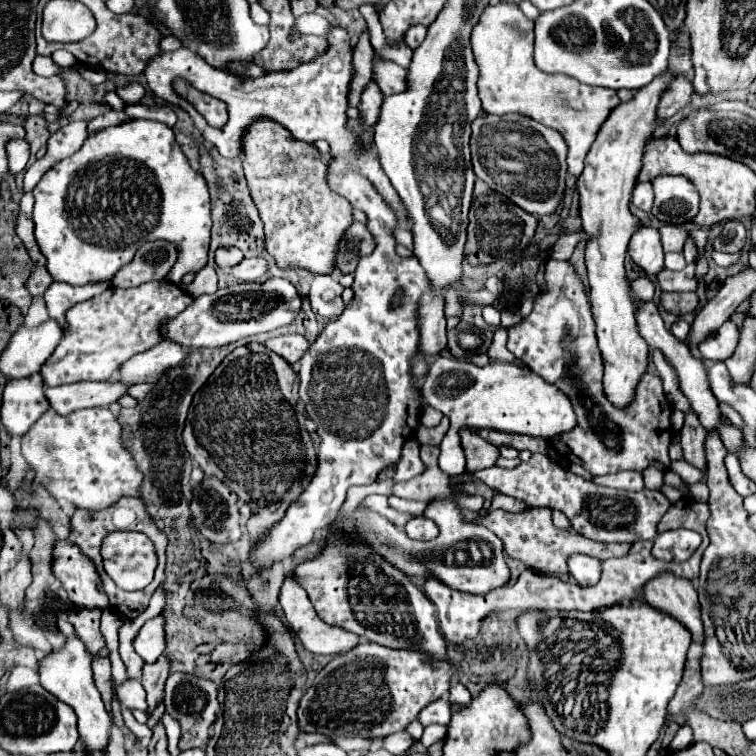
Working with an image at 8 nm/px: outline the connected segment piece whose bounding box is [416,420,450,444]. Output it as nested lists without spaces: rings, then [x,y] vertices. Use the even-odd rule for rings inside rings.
[[[442,420],[436,428],[420,428],[416,436],[422,444],[438,444],[442,440],[442,436],[448,432],[448,428],[450,428],[450,422]]]

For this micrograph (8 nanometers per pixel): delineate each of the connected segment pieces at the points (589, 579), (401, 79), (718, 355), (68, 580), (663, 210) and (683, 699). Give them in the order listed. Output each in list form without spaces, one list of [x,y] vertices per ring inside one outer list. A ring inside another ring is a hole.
[[[572,554],[568,558],[568,572],[578,584],[594,584],[600,578],[600,560],[582,554]]]
[[[374,60],[374,82],[384,96],[396,94],[406,88],[406,68],[392,60]]]
[[[726,320],[712,336],[708,336],[704,342],[700,342],[698,350],[702,354],[702,358],[706,360],[726,360],[730,356],[730,352],[734,352],[736,344],[738,344],[738,326],[732,320]]]
[[[60,540],[52,552],[52,572],[62,582],[68,598],[84,608],[108,608],[100,576],[86,554],[70,540]]]
[[[658,176],[652,180],[652,216],[662,224],[688,224],[698,212],[698,192],[682,176]]]
[[[692,644],[686,656],[686,670],[684,678],[676,690],[676,696],[670,700],[668,714],[676,714],[680,710],[690,710],[692,700],[702,692],[702,676],[700,676],[700,658],[702,658],[702,646]]]

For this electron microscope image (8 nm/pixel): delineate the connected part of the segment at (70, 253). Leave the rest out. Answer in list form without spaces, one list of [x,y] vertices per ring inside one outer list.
[[[128,120],[124,124],[118,126],[110,126],[100,130],[98,134],[86,138],[84,146],[74,152],[72,156],[56,162],[38,182],[38,186],[34,188],[34,212],[32,212],[32,220],[34,220],[34,234],[36,234],[36,242],[40,246],[40,252],[46,258],[46,268],[50,270],[52,278],[58,282],[68,282],[68,284],[90,284],[90,282],[108,282],[112,278],[114,272],[118,272],[122,268],[122,264],[130,262],[132,256],[136,254],[138,246],[142,246],[142,242],[152,242],[152,240],[166,240],[172,242],[176,246],[178,252],[178,260],[172,266],[166,279],[176,285],[182,282],[182,276],[188,272],[198,272],[206,266],[208,262],[208,246],[210,246],[210,228],[212,228],[212,212],[210,212],[210,192],[208,192],[208,184],[204,180],[202,174],[194,172],[184,156],[184,152],[180,150],[172,128],[168,128],[162,122],[154,122],[154,120]]]

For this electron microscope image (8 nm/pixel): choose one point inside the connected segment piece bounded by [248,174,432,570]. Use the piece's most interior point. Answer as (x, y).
(357, 377)

